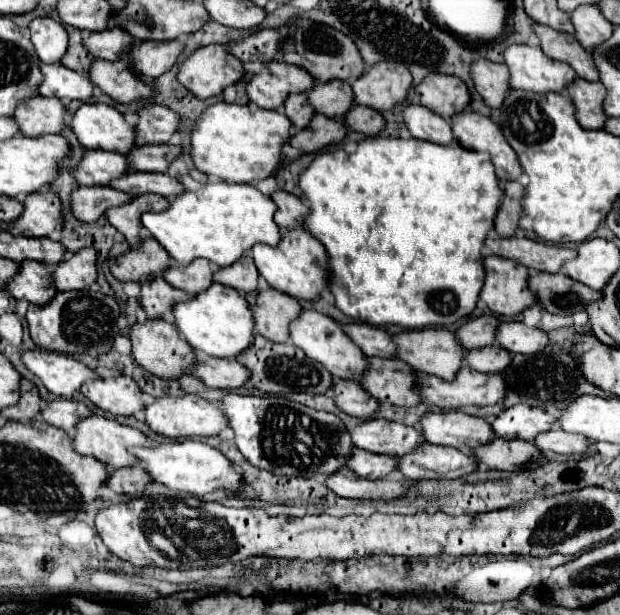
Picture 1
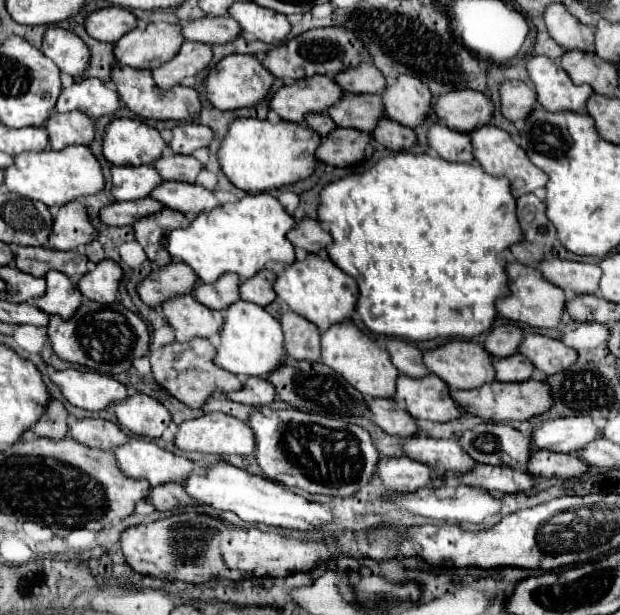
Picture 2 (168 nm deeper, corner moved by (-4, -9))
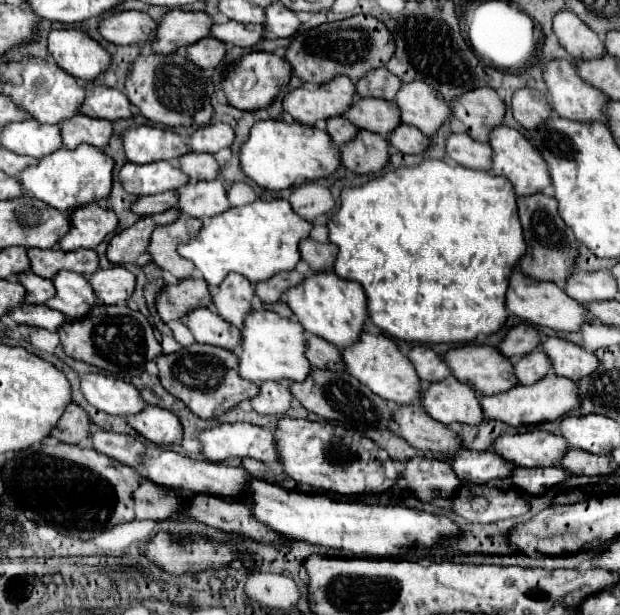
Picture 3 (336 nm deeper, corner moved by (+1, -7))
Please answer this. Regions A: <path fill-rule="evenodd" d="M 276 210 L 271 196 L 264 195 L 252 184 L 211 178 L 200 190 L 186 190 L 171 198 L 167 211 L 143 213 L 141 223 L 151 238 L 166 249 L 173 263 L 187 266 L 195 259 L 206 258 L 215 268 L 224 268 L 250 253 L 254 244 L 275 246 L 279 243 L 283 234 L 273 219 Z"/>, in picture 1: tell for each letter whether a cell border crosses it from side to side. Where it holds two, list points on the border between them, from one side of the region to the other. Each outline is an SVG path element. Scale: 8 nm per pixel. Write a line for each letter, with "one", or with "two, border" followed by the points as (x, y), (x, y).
A: one

